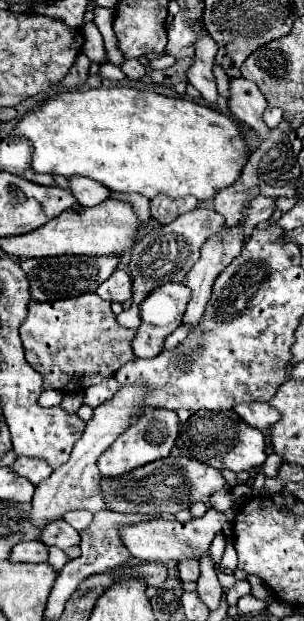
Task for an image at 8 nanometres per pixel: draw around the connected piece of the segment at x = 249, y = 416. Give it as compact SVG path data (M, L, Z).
M243 402L235 406L235 412L257 430L269 428L275 424L275 420L279 420L279 412L275 412L275 408L271 408L267 402Z

